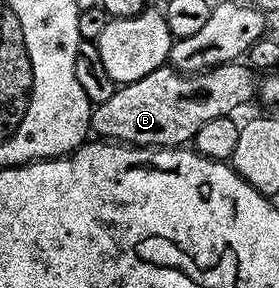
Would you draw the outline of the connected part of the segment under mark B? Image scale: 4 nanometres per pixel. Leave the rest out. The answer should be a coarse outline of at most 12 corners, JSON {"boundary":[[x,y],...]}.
{"boundary":[[241,61],[162,67],[91,113],[98,138],[185,147],[236,114],[258,74]]}

